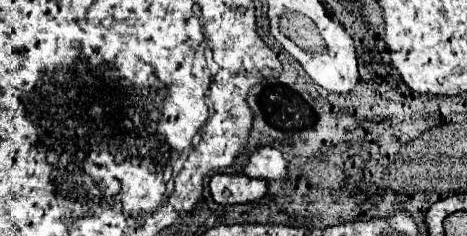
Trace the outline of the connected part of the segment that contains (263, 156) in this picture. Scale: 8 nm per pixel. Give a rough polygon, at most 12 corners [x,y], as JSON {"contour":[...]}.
{"contour":[[262,146],[250,156],[244,174],[284,180],[288,162],[280,150]]}

